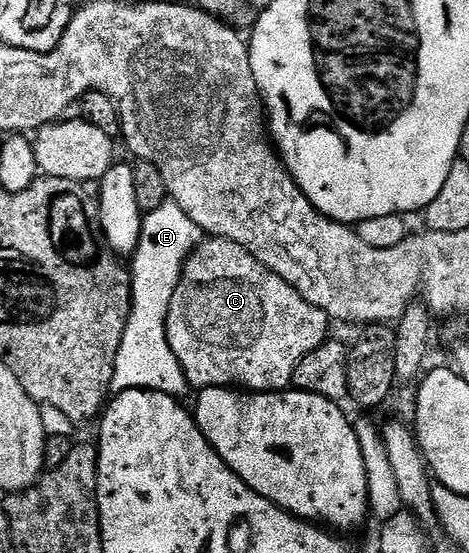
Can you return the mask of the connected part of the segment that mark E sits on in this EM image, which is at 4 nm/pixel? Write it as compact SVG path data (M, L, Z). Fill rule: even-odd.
M171 200L142 217L139 244L131 256L133 299L127 328L123 332L123 344L119 356L115 356L114 391L154 390L178 400L190 393L187 376L167 338L167 316L185 262L202 241L203 232L195 220L191 220L191 216Z

